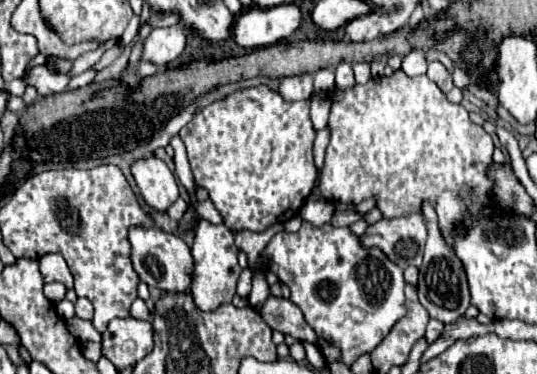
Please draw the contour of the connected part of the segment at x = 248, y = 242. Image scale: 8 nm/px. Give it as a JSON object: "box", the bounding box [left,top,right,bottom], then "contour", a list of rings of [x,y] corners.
{"box":[235,223,284,268],"contour":[[[276,223],[273,227],[269,227],[267,231],[263,231],[263,233],[255,233],[255,231],[239,231],[239,233],[235,233],[235,245],[237,245],[239,249],[245,251],[248,257],[248,266],[252,268],[255,267],[261,249],[267,246],[269,239],[271,239],[275,233],[283,230],[284,223]]]}

